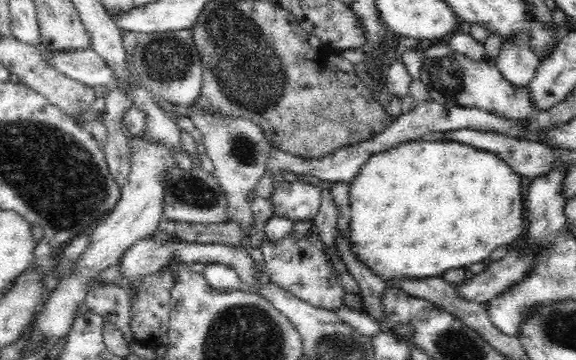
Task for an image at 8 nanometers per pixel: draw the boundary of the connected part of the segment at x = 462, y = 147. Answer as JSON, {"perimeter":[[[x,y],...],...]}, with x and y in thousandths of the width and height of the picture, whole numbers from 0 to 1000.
{"perimeter":[[[733,386],[698,397],[691,408],[674,411],[670,419],[644,431],[639,447],[625,464],[625,475],[611,503],[606,506],[606,569],[608,569],[608,658],[604,689],[618,711],[618,725],[635,739],[649,767],[670,786],[696,775],[740,775],[764,767],[780,747],[813,744],[821,731],[837,728],[849,714],[851,703],[865,686],[889,689],[889,669],[906,658],[910,647],[910,564],[903,533],[905,486],[882,464],[875,444],[854,422],[837,419],[833,411],[814,408],[811,400],[788,392],[734,392]]]}

